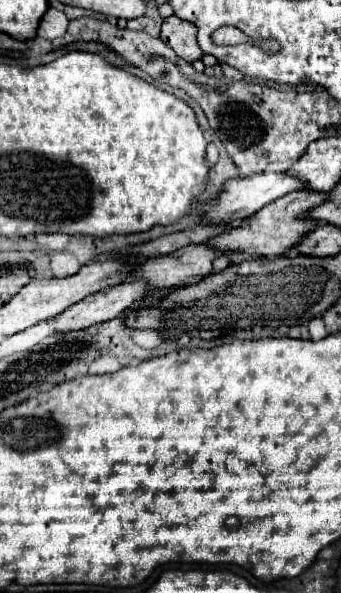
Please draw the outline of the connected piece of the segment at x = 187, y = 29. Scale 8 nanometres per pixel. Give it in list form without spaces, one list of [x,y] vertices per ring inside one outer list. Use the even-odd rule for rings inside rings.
[[[170,16],[164,20],[160,38],[186,62],[202,58],[202,50],[196,42],[196,26],[190,22],[182,22],[178,16]]]

